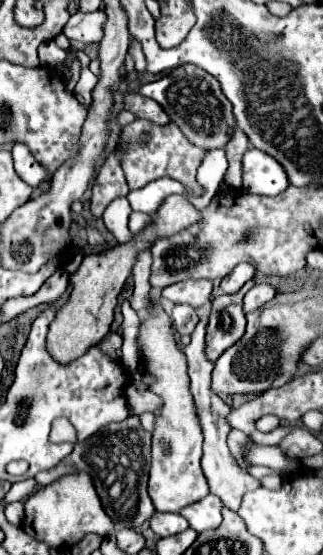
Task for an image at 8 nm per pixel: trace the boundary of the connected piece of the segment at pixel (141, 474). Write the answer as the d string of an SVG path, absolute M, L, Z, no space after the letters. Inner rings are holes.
M137 415L127 417L119 423L109 423L91 435L87 441L77 443L73 453L65 457L55 469L41 471L35 475L39 485L51 485L53 481L73 475L73 473L87 473L93 479L97 495L105 513L113 519L117 529L129 527L135 529L143 525L155 513L155 507L147 495L147 479L151 467L151 433L143 429Z

